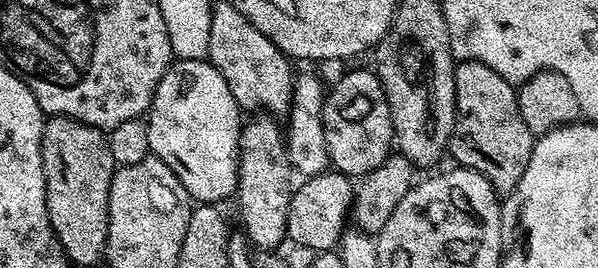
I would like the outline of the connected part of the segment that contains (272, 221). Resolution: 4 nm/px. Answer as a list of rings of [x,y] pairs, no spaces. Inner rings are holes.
[[[268,115],[253,116],[250,123],[245,122],[240,131],[239,141],[239,181],[236,182],[236,202],[240,209],[240,219],[244,223],[244,233],[249,242],[261,250],[275,250],[287,238],[286,216],[294,190],[294,172],[288,159],[283,130],[276,125],[277,120]]]

